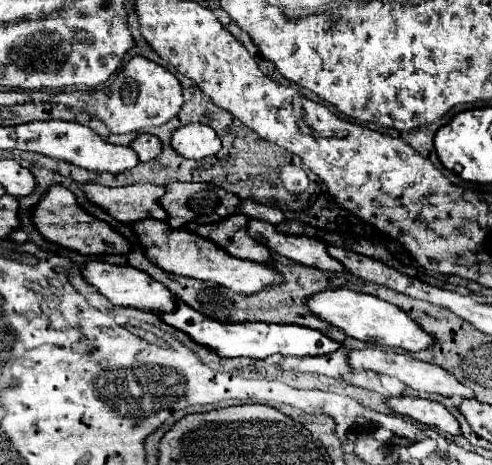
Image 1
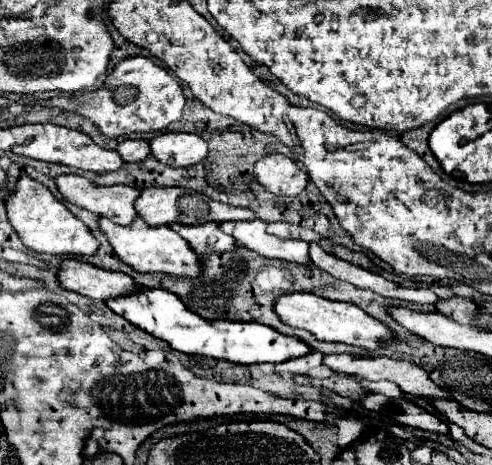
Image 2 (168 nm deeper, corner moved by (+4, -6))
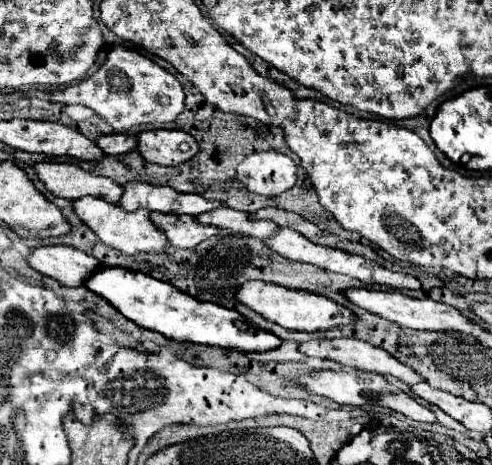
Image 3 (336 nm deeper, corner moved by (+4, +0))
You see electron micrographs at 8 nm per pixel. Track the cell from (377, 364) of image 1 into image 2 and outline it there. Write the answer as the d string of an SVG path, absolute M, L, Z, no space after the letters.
M330 354L324 356L324 364L328 368L332 368L334 372L342 372L342 374L352 374L356 378L362 380L390 380L394 384L398 384L402 388L404 394L412 394L412 396L422 396L422 398L450 398L450 394L446 390L442 390L440 386L436 386L430 376L426 374L426 370L418 368L416 364L404 362L404 360L392 360L386 356L378 356L378 358L362 358L362 356L352 356L352 354Z

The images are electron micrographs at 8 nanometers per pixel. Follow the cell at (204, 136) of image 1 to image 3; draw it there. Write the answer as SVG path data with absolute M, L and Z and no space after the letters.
M148 130L138 134L136 150L146 162L178 166L196 156L198 144L184 130Z

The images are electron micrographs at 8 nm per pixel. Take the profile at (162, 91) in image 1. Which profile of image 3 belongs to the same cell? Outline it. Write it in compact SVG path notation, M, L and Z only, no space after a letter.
M112 46L106 62L86 80L60 90L58 102L82 104L102 116L116 132L126 132L140 124L174 122L184 110L184 92L176 76L148 60L146 56L126 48Z

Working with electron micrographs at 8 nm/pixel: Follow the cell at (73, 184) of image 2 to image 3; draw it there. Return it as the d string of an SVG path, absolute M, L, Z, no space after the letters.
M34 162L32 168L44 186L60 198L76 200L82 196L96 196L116 204L122 196L122 186L110 178L96 176L68 162Z

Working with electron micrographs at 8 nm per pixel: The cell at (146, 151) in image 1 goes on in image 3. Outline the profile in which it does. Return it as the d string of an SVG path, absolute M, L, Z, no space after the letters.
M108 134L108 136L100 136L96 140L96 144L104 154L120 156L120 154L126 154L126 152L134 150L136 136L134 134Z

